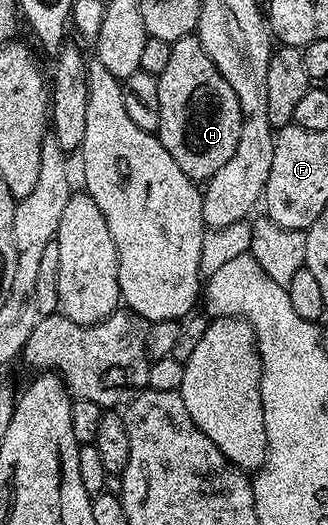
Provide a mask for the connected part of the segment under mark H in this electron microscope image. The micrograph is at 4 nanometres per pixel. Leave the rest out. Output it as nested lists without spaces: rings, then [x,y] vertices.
[[[194,34],[181,37],[171,44],[165,73],[157,78],[157,97],[161,101],[161,121],[157,132],[159,145],[167,150],[167,155],[173,157],[177,165],[181,165],[181,173],[186,178],[192,181],[213,178],[217,169],[221,169],[221,165],[225,165],[225,161],[235,155],[237,141],[241,137],[243,114],[237,93],[229,86],[229,81],[217,73],[217,65],[213,65],[209,53],[205,53],[201,41]]]

